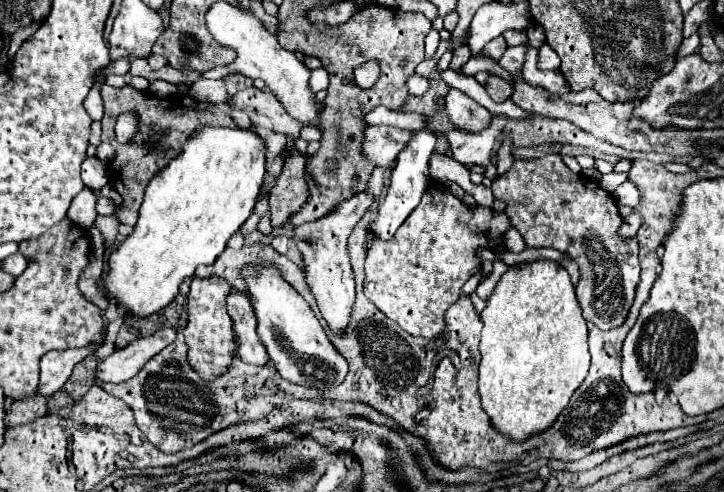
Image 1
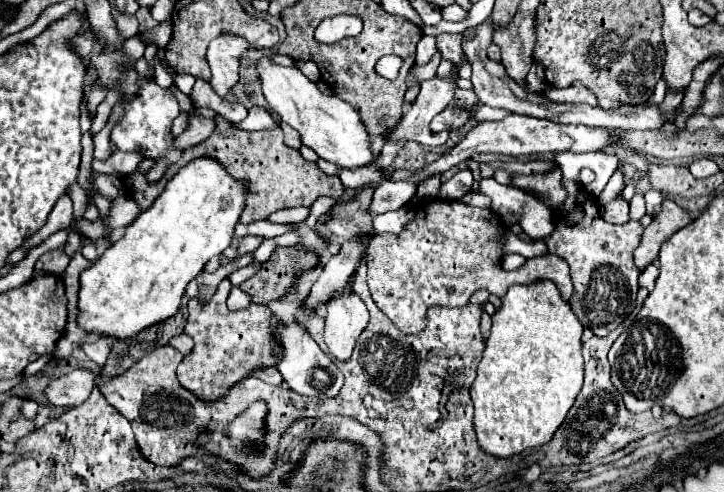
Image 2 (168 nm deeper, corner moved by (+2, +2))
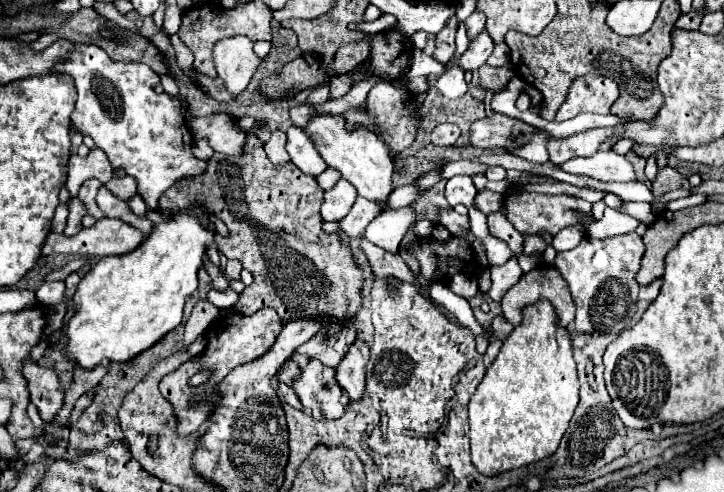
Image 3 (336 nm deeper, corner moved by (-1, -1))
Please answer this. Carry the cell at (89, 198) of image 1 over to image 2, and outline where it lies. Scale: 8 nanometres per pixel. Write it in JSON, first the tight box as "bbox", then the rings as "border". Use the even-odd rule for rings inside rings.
{"bbox":[23,195,73,249],"border":[[[63,195],[63,197],[57,199],[57,203],[55,203],[53,211],[49,213],[49,219],[47,219],[47,223],[41,227],[41,231],[39,231],[37,235],[29,237],[23,247],[29,249],[29,247],[33,247],[35,243],[45,241],[49,235],[53,235],[53,233],[57,233],[57,231],[61,231],[61,229],[67,229],[67,227],[71,225],[71,219],[73,219],[73,203],[71,203],[71,199],[69,199],[67,195]]]}

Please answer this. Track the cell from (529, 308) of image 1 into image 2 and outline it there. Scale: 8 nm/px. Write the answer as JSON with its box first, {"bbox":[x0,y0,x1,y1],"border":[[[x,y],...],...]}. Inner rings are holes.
{"bbox":[471,281,583,459],"border":[[[541,281],[529,287],[513,287],[507,291],[503,307],[493,315],[491,335],[485,343],[477,377],[471,383],[471,399],[475,407],[473,427],[483,453],[505,459],[551,441],[583,385],[581,333],[583,325],[573,315],[569,303],[561,301],[561,295],[551,281]]]}

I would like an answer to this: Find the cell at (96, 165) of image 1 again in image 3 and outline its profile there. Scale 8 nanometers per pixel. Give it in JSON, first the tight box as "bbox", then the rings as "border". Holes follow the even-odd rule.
{"bbox":[42,218,144,256],"border":[[[102,218],[92,228],[84,228],[74,238],[50,232],[42,244],[42,256],[50,254],[82,254],[82,256],[112,256],[132,252],[144,234],[122,220]]]}

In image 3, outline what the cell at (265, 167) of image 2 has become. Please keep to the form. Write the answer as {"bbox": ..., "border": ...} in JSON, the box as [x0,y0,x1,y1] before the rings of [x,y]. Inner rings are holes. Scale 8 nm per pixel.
{"bbox":[158,134,362,324],"border":[[[248,134],[244,142],[242,156],[224,156],[214,154],[208,160],[208,168],[200,176],[190,176],[178,180],[172,188],[168,188],[158,202],[160,210],[178,210],[186,206],[186,200],[204,200],[204,208],[210,210],[228,226],[230,238],[218,240],[218,250],[226,258],[236,258],[254,274],[254,282],[244,288],[234,310],[238,314],[254,314],[260,308],[274,308],[282,320],[316,316],[322,318],[322,324],[330,322],[330,316],[338,318],[338,322],[356,316],[360,310],[360,286],[362,274],[358,272],[348,244],[340,240],[338,234],[322,232],[320,206],[324,202],[324,190],[318,186],[314,176],[300,172],[292,162],[272,164],[264,152],[264,142],[256,134]]]}

